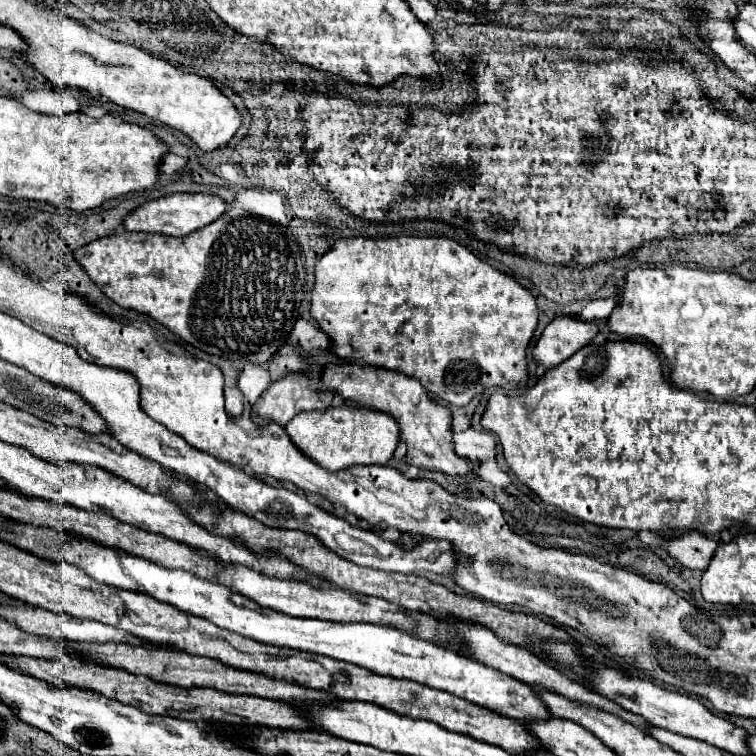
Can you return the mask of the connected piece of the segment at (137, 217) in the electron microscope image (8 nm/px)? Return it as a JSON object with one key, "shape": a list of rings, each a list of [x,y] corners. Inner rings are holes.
{"shape":[[[175,193],[167,195],[163,199],[149,201],[135,209],[125,221],[123,227],[127,231],[143,231],[143,233],[165,233],[173,237],[185,237],[193,233],[195,229],[201,229],[213,221],[217,221],[225,211],[229,209],[229,203],[225,203],[217,195],[203,195],[203,193]]]}

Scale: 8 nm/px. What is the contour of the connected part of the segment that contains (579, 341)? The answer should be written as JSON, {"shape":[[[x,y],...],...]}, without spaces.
{"shape":[[[561,315],[545,327],[533,349],[533,357],[547,369],[555,367],[585,347],[597,333],[599,329],[595,323],[581,321],[575,315]]]}

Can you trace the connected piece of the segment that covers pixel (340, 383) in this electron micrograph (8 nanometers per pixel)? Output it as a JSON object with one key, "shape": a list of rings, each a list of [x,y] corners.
{"shape":[[[337,363],[337,365],[327,365],[327,371],[323,373],[317,389],[335,391],[345,399],[359,403],[361,407],[391,413],[401,427],[401,437],[407,441],[405,459],[409,465],[415,465],[419,469],[429,469],[429,471],[441,471],[457,477],[465,477],[475,471],[477,467],[475,463],[461,459],[453,451],[451,411],[443,405],[433,403],[429,393],[421,387],[419,381],[383,367],[371,367],[371,365],[359,365],[359,363]]]}

